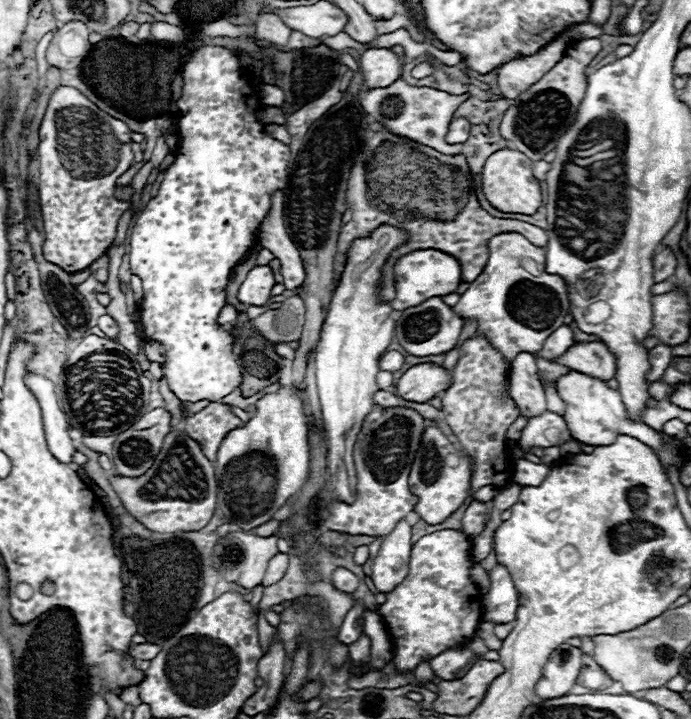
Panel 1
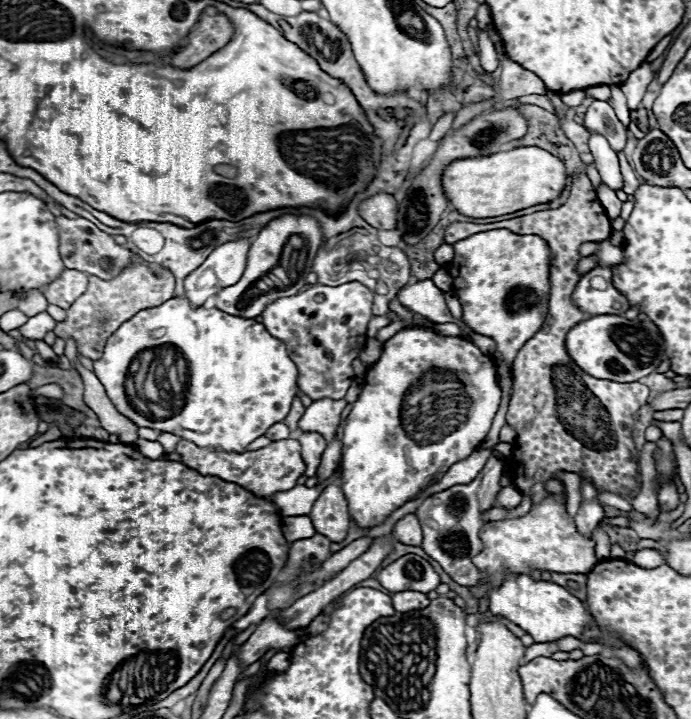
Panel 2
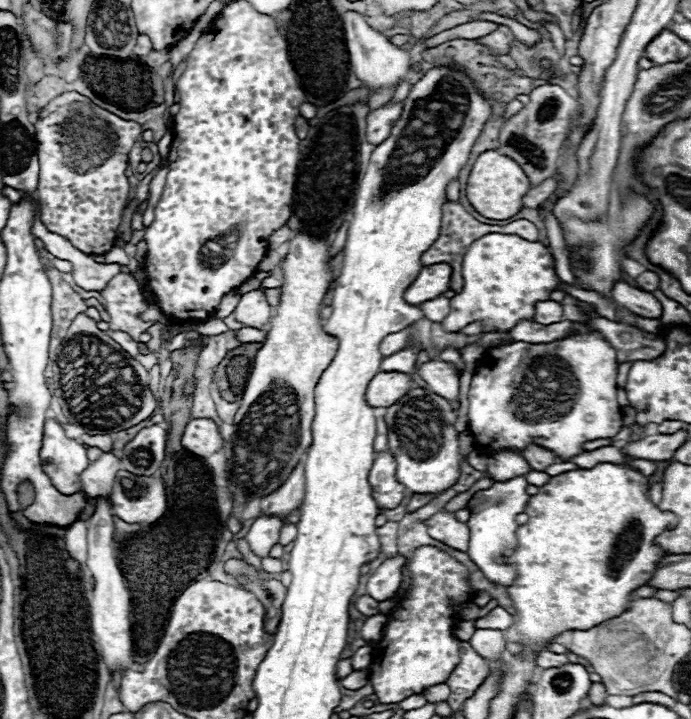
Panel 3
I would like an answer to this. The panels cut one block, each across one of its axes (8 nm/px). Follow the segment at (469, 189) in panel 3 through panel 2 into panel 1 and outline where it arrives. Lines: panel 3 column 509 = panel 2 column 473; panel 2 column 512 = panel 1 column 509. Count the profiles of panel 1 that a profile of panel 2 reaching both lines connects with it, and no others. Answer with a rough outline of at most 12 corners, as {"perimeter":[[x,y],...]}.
{"perimeter":[[518,150],[488,156],[482,190],[500,212],[542,206],[532,162]]}

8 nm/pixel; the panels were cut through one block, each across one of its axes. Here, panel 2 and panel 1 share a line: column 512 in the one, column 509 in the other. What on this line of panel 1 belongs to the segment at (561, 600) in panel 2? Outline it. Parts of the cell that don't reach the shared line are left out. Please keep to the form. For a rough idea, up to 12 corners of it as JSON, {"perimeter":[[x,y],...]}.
{"perimeter":[[502,564],[490,570],[482,618],[516,620],[518,592]]}

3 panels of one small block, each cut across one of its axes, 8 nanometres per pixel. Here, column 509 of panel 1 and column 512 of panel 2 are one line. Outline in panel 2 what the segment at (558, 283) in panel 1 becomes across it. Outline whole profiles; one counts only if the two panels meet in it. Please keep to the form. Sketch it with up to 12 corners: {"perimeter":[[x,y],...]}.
{"perimeter":[[506,228],[454,242],[446,264],[464,322],[496,342],[502,404],[508,364],[540,330],[550,250]]}

